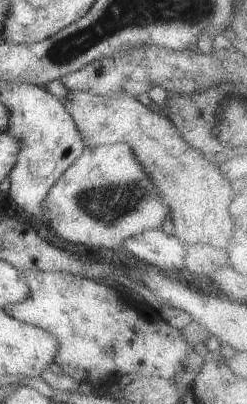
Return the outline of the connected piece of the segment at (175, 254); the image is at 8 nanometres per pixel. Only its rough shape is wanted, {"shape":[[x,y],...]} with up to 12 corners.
{"shape":[[161,228],[122,244],[141,260],[175,273],[185,268],[185,244]]}

